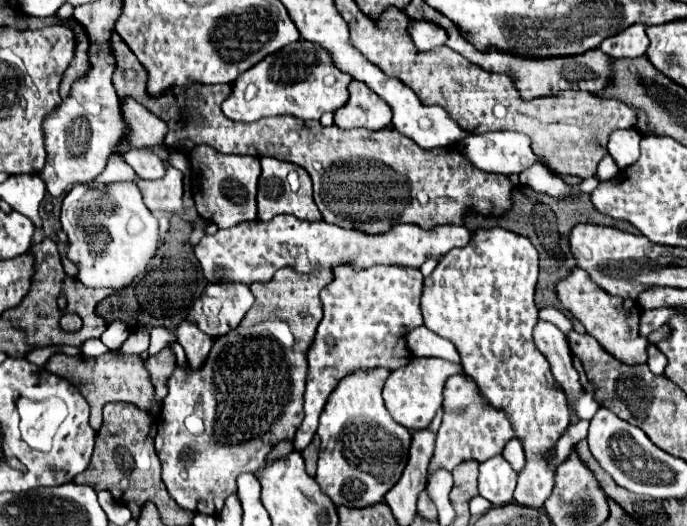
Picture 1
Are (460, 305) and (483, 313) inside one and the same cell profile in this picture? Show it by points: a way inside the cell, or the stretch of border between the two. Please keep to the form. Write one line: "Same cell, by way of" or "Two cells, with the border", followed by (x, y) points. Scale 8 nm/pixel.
Same cell, by way of (471, 310)

